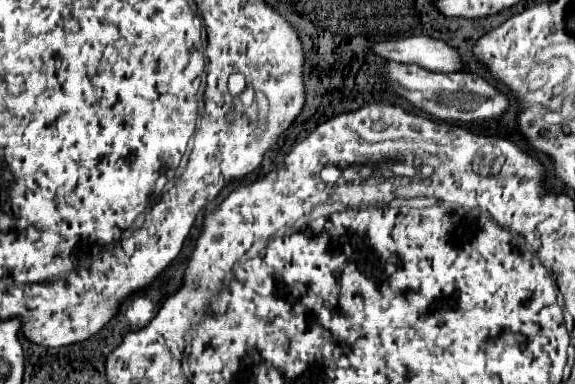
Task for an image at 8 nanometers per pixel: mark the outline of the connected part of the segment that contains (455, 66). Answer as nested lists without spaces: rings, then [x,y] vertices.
[[[410,36],[396,42],[374,44],[374,54],[404,64],[418,64],[434,72],[462,72],[462,56],[450,44],[430,36]]]

